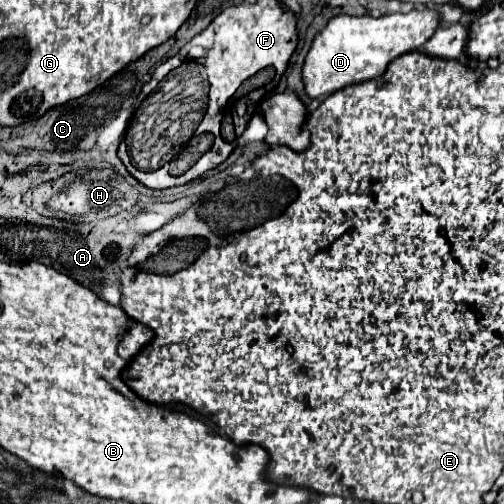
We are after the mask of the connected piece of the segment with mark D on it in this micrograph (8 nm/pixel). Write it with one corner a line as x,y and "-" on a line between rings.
430,8
412,10
408,14
398,12
380,18
348,16
348,14
334,16
332,20
328,20
324,30
320,30
314,36
312,46
304,58
302,82
306,96
320,98
350,84
382,76
390,60
406,52
418,50
436,32
438,26
440,26
440,16

